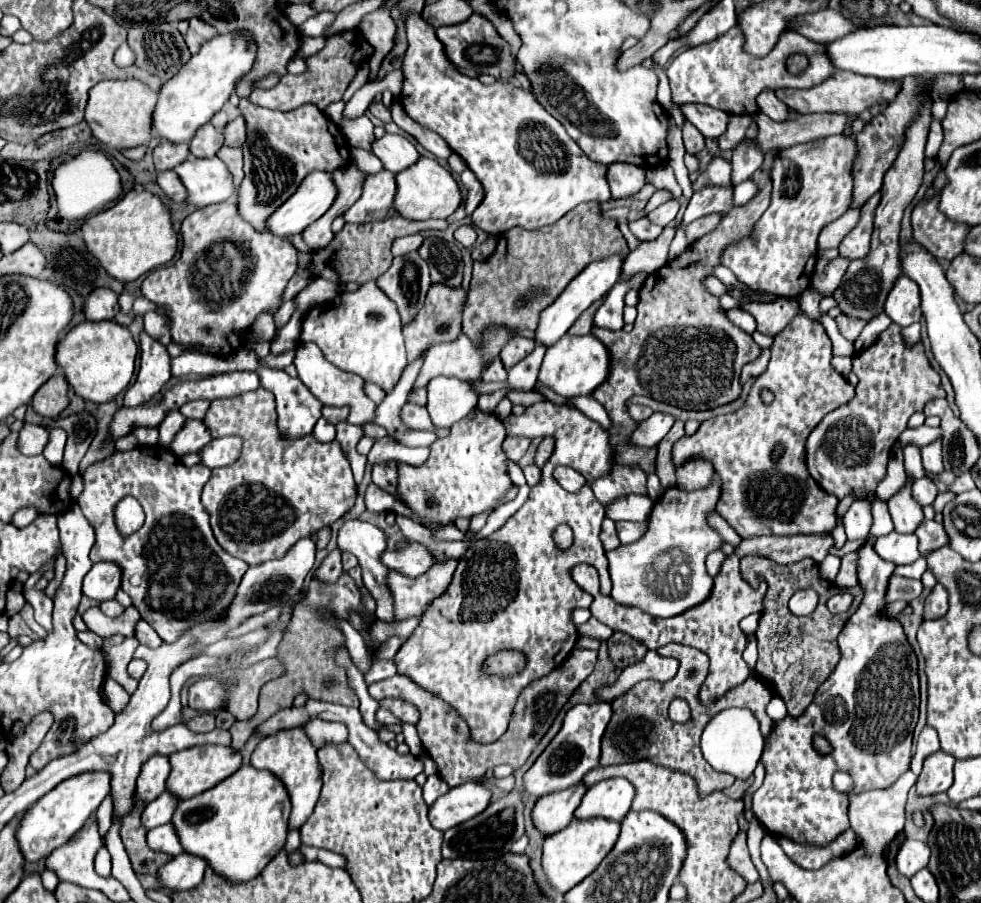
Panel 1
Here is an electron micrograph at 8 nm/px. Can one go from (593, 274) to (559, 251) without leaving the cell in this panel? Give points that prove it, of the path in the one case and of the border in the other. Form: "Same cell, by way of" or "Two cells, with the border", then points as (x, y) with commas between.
Two cells, with the border (545, 308), (551, 306), (563, 293), (563, 290), (566, 290), (569, 282), (574, 281), (591, 262), (602, 260), (613, 254), (620, 254), (626, 257)

